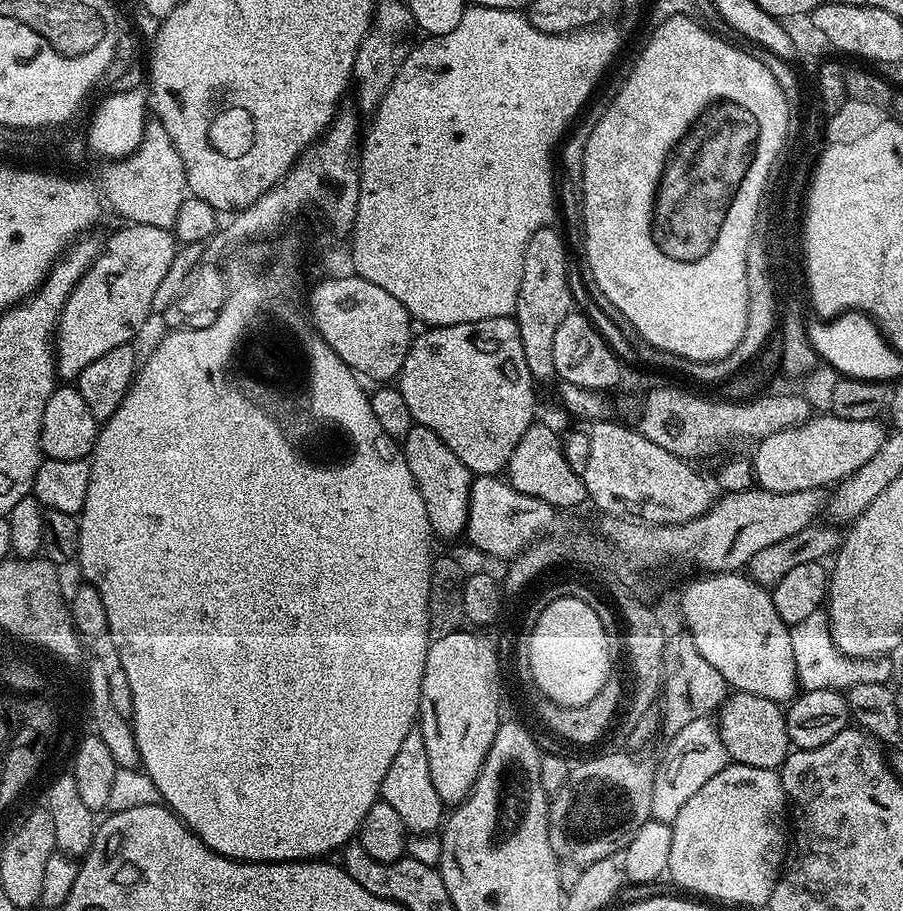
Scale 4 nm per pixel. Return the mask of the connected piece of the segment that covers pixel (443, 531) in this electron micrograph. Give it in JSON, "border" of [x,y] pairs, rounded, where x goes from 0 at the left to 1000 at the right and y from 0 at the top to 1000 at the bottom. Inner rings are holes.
{"border":[[[457,464],[454,476],[447,479],[445,491],[450,512],[454,512],[454,520],[458,520],[458,529],[472,551],[480,585],[484,589],[505,588],[508,584],[511,587],[518,577],[518,548],[525,520],[481,472],[466,465]]]}

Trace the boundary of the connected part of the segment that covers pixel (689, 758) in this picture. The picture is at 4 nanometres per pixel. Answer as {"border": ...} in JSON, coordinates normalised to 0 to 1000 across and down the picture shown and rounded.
{"border":[[[782,786],[773,788],[773,793],[764,793],[764,797],[755,797],[755,801],[751,801],[751,806],[739,816],[735,831],[731,839],[729,834],[724,843],[721,899],[743,902],[749,899],[751,889],[760,885],[764,875],[773,872],[773,867],[777,867],[777,863],[782,863],[791,850],[806,842],[808,831],[797,809],[796,798]]]}

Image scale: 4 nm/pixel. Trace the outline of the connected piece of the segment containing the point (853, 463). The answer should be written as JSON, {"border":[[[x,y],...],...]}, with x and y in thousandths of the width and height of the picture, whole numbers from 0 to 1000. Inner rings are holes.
{"border":[[[920,454],[900,456],[883,470],[862,472],[862,476],[853,476],[847,483],[836,488],[837,497],[832,497],[833,521],[836,530],[850,540],[887,540],[910,536],[920,537],[922,533],[944,523],[951,514],[959,512],[968,498],[978,490],[981,473],[975,467],[973,460],[946,463],[941,459],[928,459]]]}

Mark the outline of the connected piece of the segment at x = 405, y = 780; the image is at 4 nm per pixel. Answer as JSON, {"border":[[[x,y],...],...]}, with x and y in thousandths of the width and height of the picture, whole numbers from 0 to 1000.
{"border":[[[464,798],[456,799],[454,806],[450,806],[445,820],[441,822],[441,829],[436,831],[436,836],[432,836],[432,845],[427,845],[427,854],[423,854],[421,877],[426,878],[444,896],[453,914],[482,914],[491,906],[494,899],[494,884],[489,880],[489,876],[485,876],[485,867],[481,865],[481,854],[476,854],[476,832],[472,832],[472,810],[467,810]]]}

